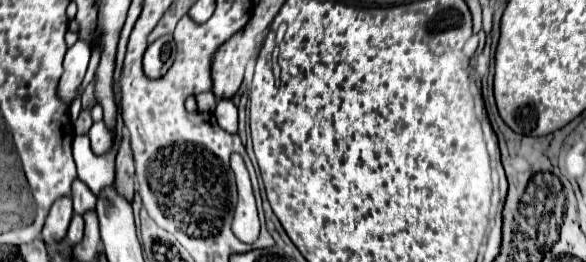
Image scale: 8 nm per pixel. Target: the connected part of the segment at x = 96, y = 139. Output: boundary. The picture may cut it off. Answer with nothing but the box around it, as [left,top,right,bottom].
[87,122,113,156]

